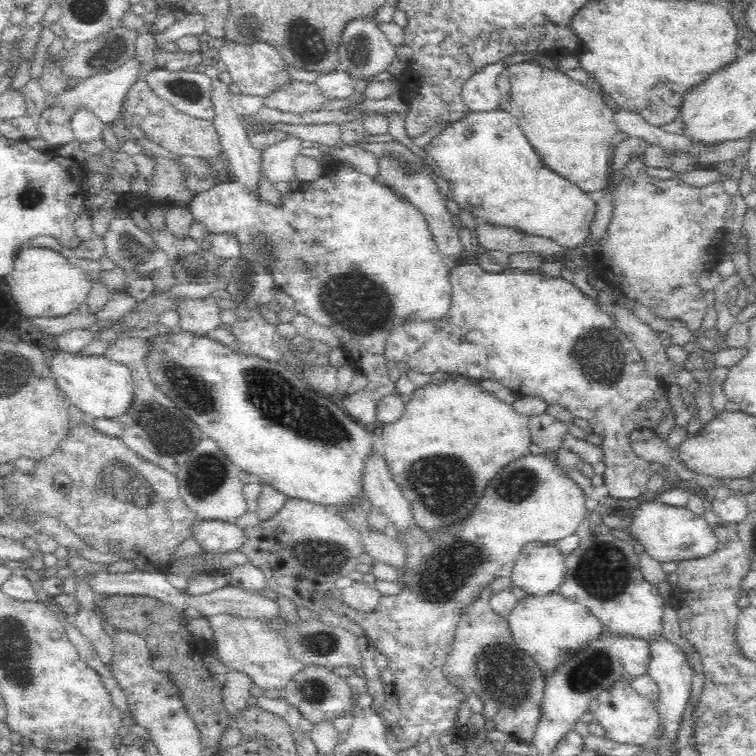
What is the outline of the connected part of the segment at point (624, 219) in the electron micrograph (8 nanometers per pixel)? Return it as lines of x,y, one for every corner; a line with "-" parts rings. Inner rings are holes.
640,156
631,159
622,170
622,182
614,192
612,220
604,236
598,240
600,268
608,270
608,280
614,282
620,292
626,294
630,300
644,304
654,315
664,320
678,320
682,326
694,332
705,326
707,307
705,291
699,287
698,277
707,270
706,265
712,262
706,250
724,239
724,220
731,196
724,190
722,182
695,187
680,177
652,177
646,172
647,168

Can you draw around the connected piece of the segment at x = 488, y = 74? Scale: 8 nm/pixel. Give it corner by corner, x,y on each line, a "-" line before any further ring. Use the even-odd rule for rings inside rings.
500,60
496,63
484,66
482,70
470,76
470,78
464,83
461,90
461,98
472,112
492,112
492,110
498,110
505,106
503,101
505,97
499,92
501,87
498,86
496,80
498,80
498,76
503,74
507,68
508,65
506,61

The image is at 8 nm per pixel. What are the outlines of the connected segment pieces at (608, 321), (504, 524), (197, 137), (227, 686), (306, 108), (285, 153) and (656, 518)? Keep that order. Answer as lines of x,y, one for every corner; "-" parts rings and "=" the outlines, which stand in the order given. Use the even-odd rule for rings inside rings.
468,260
462,267
450,270
450,282
452,282
452,308
444,318
434,322
410,322
409,325
403,325
390,334
390,338
385,346
385,360
392,362
404,362
410,369
415,372
424,374
453,374
460,375
461,377
468,377
472,379
487,379
491,378
503,384
505,387
510,388
510,392
518,396
536,396
546,402
546,404
558,404
562,408
566,408
572,416
582,418
588,422
591,434
600,436
602,444
599,445
602,456
601,461
606,466
604,472
604,485
610,493
609,497
613,500
620,501
621,499
632,499
643,495
648,491
648,484
651,482
652,467
649,462
640,458
631,447
631,442
627,439
627,434
634,429
649,428
654,430
662,418
666,418
668,414
672,414
672,405
668,401
666,387
659,377
650,375
645,369
644,361
641,359
639,350
634,346
626,335
620,333
619,328
616,326
616,321
612,318
611,314
604,312
596,300
593,300
588,295
584,294
572,281
564,280
563,278
550,278
542,277
532,270
520,271
511,268
494,268
489,266
485,260
=
528,452
504,466
500,474
496,474
470,520
449,528
438,537
430,537
418,530
418,526
414,526
408,535
402,535
403,539
398,538
408,556
406,568
401,571
404,581
399,582
402,586
399,594
382,595
379,606
366,613
354,609
348,611
345,603
340,600
325,601
328,611
360,626
374,652
386,657
388,670
393,676
392,694
401,712
398,722
391,724
388,729
387,741
392,750
404,752
408,748
416,748
422,740
426,742
432,736
440,738
454,732
458,714
461,713
462,704
467,704
468,696
461,688
448,682
444,666
452,650
462,612
482,587
488,586
498,576
511,576
518,556
528,544
556,546
558,540
580,534
580,528
589,516
586,500
578,484
565,471
560,470
554,460
551,461
544,454
534,455
=
144,80
136,81
126,93
119,123
122,127
126,127
126,130
131,125
138,125
147,140
162,146
164,150
178,156
206,157
212,161
217,170
221,170
221,166
217,165
215,160
220,152
220,144
213,122
176,110
171,103
160,98
=
226,668
226,682
221,689
221,698
223,708
227,710
228,714
232,715
232,718
235,718
235,714
246,706
246,700
248,700
250,690
254,685
252,677
248,674
=
296,80
279,86
274,92
267,94
263,101
263,106
268,108
301,115
318,110
328,103
319,95
315,83
=
295,136
270,145
261,156
261,178
266,182
290,182
296,179
294,159
302,148
302,140
=
658,501
646,502
629,514
630,536
644,546
646,553
657,562
697,560
713,554
719,548
719,540
703,517
694,515
685,507
668,506

